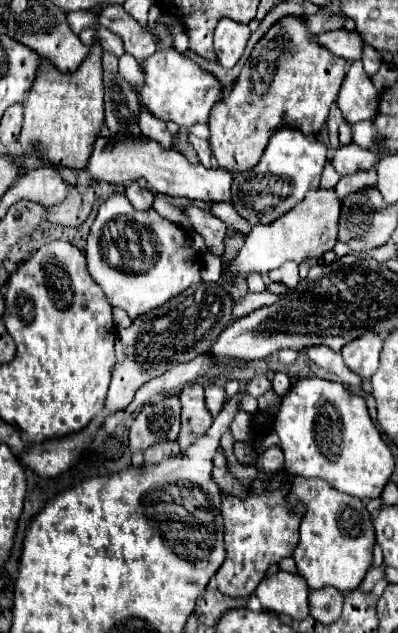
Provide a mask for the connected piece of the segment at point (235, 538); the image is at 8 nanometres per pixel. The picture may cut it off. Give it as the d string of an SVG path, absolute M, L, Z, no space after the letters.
M290 478L282 482L282 486L274 492L252 494L248 492L244 498L240 496L224 496L222 514L226 522L226 562L216 574L218 590L228 596L250 596L260 580L266 576L270 564L280 562L282 558L292 556L292 550L298 542L298 526L304 516L302 504L286 504L290 494Z

